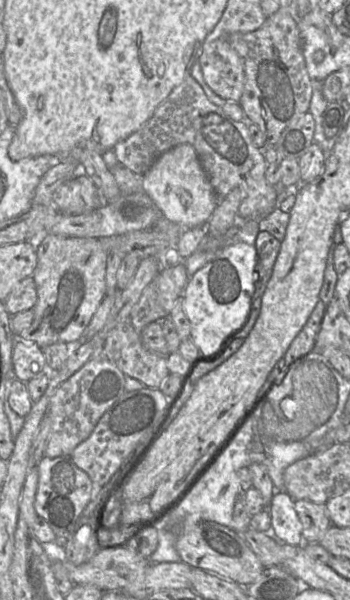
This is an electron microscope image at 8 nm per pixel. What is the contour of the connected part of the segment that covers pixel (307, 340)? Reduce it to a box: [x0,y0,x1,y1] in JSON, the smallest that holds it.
[283,300,327,371]

